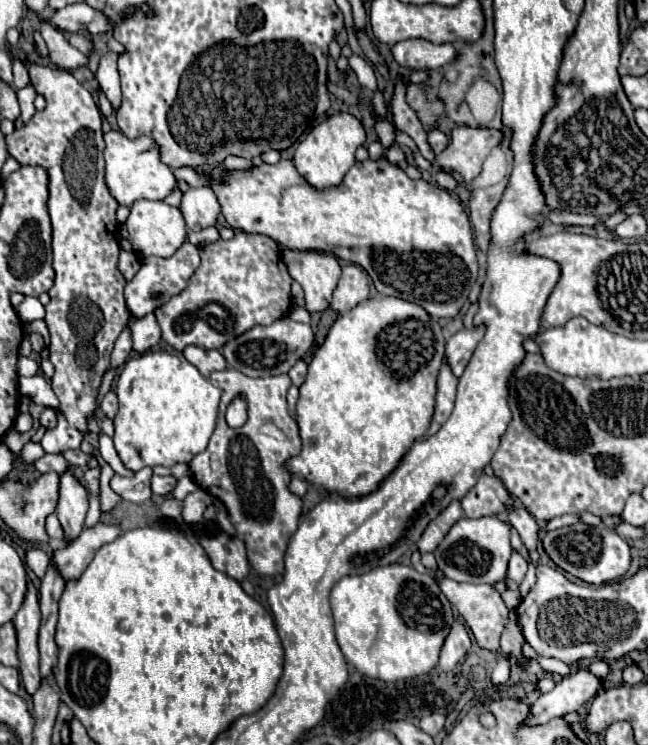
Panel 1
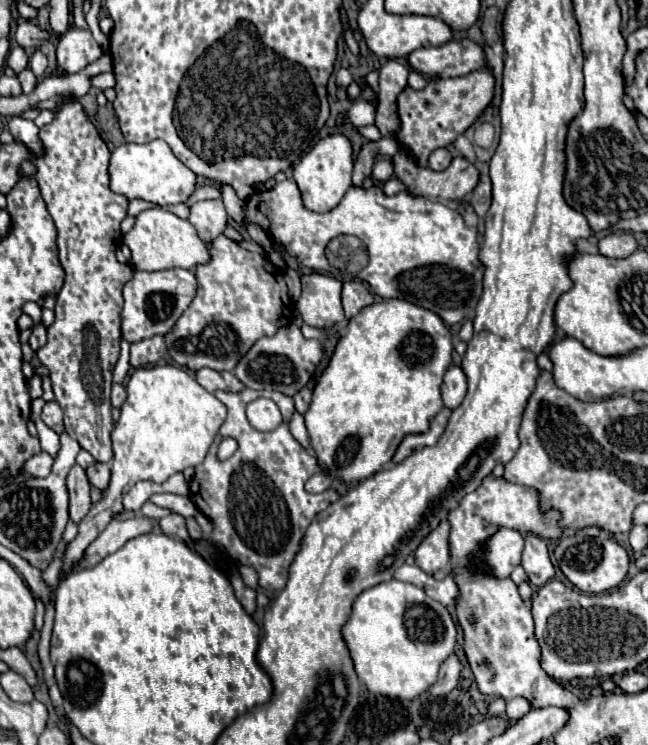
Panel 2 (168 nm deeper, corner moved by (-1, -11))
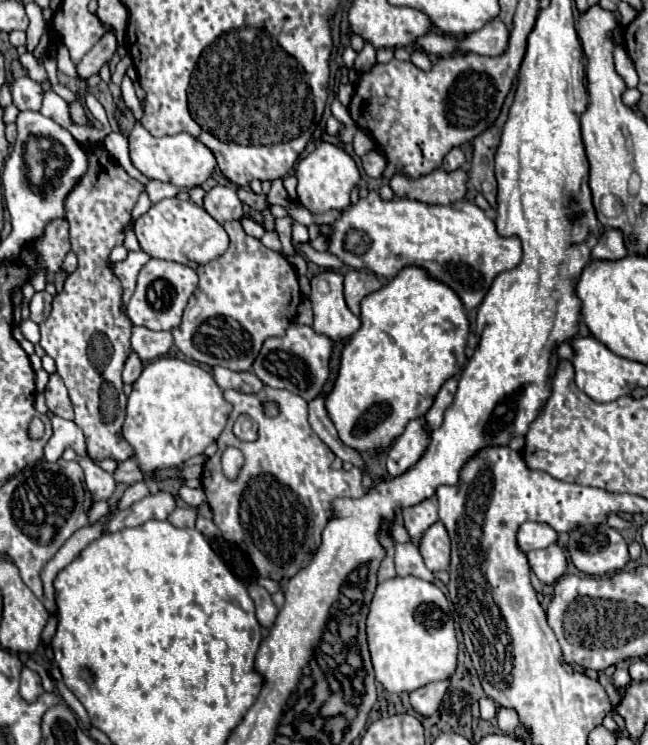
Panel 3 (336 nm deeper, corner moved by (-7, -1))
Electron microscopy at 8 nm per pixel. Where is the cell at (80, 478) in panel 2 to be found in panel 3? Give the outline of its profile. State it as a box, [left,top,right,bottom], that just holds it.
[46,416,86,454]

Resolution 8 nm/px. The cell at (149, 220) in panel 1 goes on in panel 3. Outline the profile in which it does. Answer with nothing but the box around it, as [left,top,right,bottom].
[134,198,230,268]

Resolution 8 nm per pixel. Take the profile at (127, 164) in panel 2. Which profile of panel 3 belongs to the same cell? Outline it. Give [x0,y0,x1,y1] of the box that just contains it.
[128,122,216,186]

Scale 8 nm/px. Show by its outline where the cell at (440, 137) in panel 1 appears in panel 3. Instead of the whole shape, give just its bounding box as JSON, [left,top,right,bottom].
[442,148,466,172]

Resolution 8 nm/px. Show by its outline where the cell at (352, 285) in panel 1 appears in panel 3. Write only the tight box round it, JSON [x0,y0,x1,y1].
[344,270,382,314]

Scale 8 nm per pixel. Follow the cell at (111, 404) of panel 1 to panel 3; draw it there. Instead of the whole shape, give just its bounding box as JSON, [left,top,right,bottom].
[122,352,144,384]

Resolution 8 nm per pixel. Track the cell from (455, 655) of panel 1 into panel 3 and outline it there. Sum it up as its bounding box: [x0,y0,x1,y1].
[410,680,448,716]

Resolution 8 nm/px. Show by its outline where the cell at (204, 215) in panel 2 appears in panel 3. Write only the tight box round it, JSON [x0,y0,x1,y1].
[204,184,244,224]

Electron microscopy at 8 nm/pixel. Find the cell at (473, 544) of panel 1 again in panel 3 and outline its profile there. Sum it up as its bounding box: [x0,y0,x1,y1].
[518,522,558,552]

